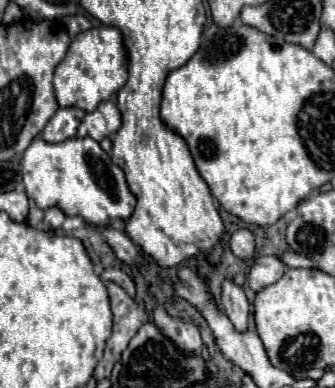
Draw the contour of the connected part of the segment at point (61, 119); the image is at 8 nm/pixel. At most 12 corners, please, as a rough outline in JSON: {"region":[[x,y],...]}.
{"region":[[78,107],[58,109],[42,139],[58,143],[76,135],[86,113]]}

